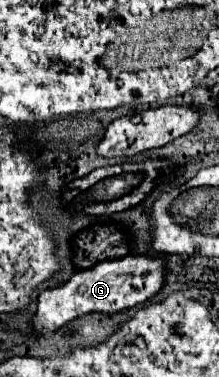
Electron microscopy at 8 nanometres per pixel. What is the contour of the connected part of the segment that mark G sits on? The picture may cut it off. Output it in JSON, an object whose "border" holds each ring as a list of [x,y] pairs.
{"border":[[[130,254],[118,260],[100,262],[90,270],[74,274],[64,286],[54,290],[44,290],[38,298],[38,312],[34,316],[34,326],[38,332],[54,332],[66,322],[90,312],[118,314],[122,310],[140,306],[162,290],[164,276],[166,270],[162,258]]]}

